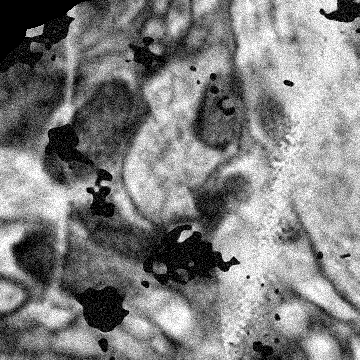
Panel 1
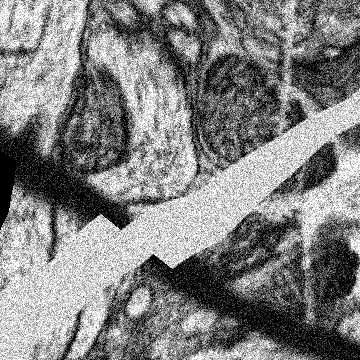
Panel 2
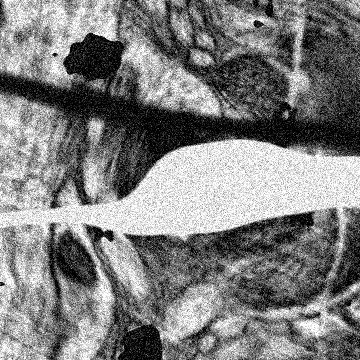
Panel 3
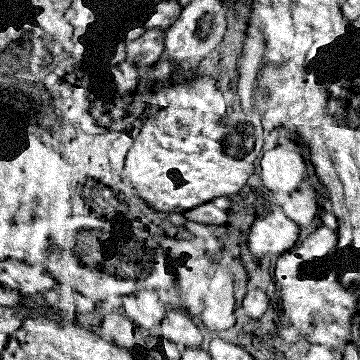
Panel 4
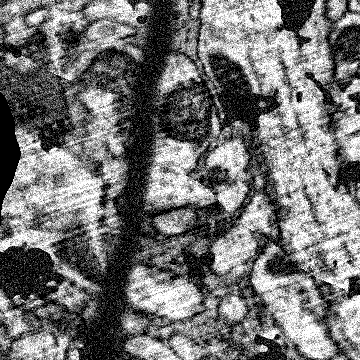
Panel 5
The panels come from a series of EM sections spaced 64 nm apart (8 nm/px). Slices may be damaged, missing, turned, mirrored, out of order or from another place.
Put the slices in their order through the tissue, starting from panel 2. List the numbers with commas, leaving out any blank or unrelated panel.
2, 1, 3, 5, 4

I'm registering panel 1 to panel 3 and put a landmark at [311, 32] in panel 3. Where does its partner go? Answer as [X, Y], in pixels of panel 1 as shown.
[59, 71]

